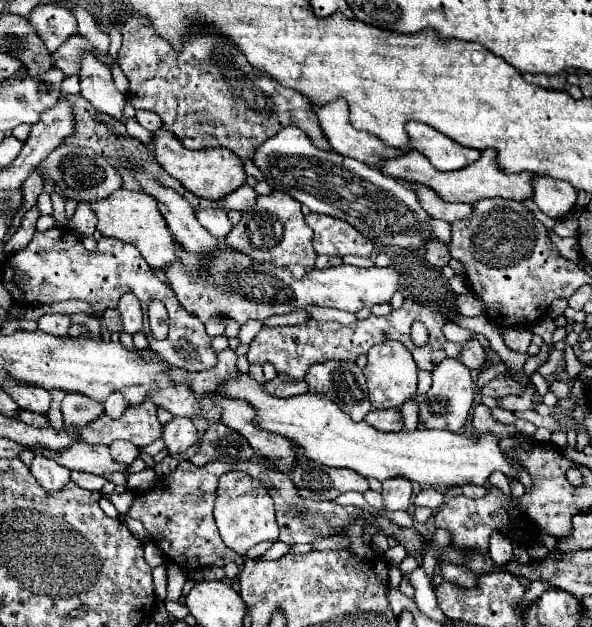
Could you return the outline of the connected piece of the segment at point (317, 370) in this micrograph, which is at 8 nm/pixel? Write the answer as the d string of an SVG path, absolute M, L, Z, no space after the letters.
M323 361L315 363L305 375L311 393L323 393L343 411L347 411L353 421L361 421L369 411L369 393L361 367L355 361Z

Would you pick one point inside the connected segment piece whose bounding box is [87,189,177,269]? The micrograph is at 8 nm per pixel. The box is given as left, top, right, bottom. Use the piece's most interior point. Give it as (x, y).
(132, 216)

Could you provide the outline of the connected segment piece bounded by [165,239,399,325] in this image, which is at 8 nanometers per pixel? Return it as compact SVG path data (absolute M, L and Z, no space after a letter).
M219 239L219 253L215 253L215 257L203 259L195 257L195 253L187 253L187 249L179 245L179 261L175 261L175 265L167 265L165 277L179 303L201 323L207 323L213 315L221 315L235 319L239 325L245 325L249 319L265 321L267 317L291 313L293 309L307 305L335 307L355 313L363 307L389 303L393 293L399 289L399 271L391 267L311 267L303 279L293 279L291 271L283 267L251 261L245 253L227 249L225 239Z

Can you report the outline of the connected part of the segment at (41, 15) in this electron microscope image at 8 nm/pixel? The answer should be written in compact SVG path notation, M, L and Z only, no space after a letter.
M37 5L31 11L29 23L37 29L39 37L43 39L43 43L47 45L47 49L51 53L55 53L55 49L59 49L59 45L77 33L77 21L75 15L65 9L65 7L57 7L57 5Z

